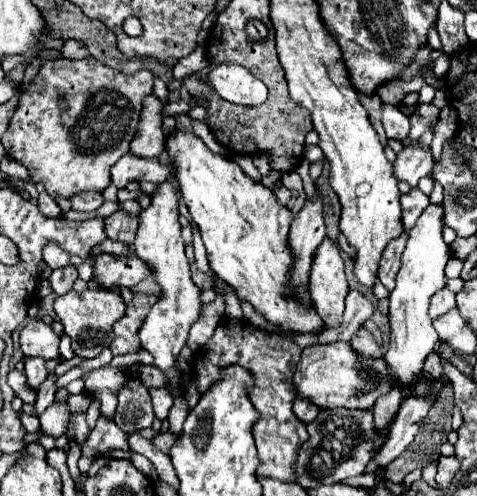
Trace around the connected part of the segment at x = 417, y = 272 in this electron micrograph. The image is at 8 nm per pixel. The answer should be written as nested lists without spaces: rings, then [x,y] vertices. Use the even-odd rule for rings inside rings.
[[[430,203],[416,225],[408,233],[408,243],[402,253],[402,267],[396,275],[396,289],[390,293],[390,347],[384,355],[386,363],[392,367],[394,379],[398,383],[410,383],[416,373],[422,371],[424,359],[428,353],[436,349],[438,335],[432,327],[432,319],[428,317],[430,297],[446,287],[444,267],[450,259],[448,245],[442,239],[444,229],[444,205]]]

